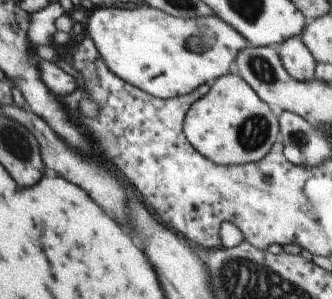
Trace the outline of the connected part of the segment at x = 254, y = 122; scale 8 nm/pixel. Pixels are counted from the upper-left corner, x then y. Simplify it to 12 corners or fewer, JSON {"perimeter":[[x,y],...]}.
{"perimeter":[[241,76],[212,82],[183,132],[225,166],[259,162],[277,111]]}

